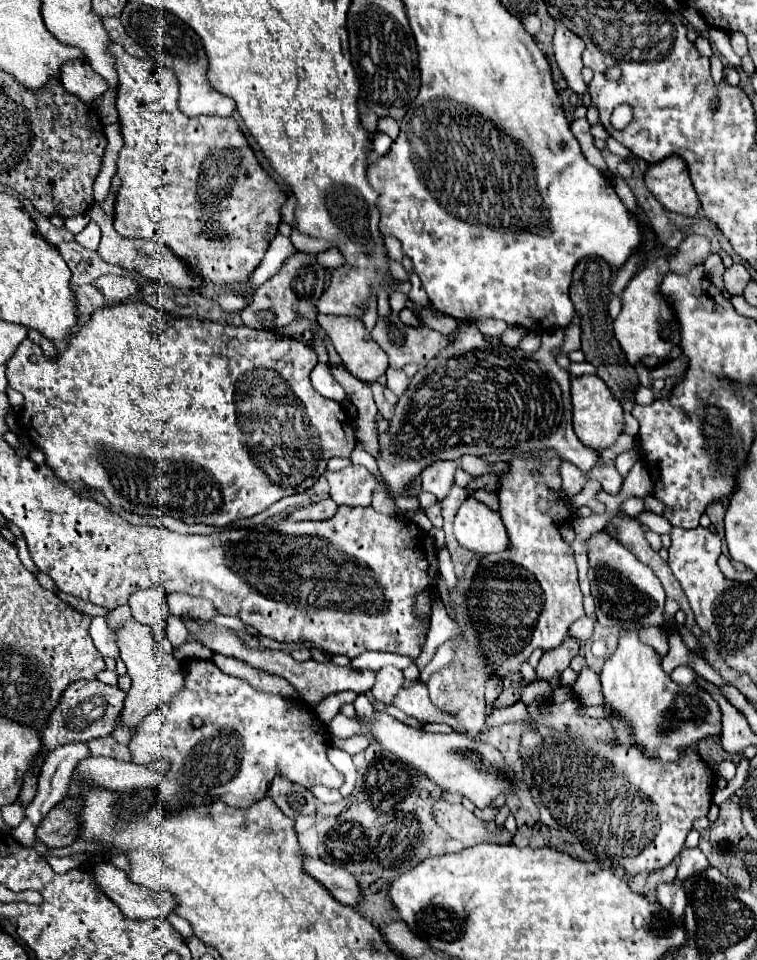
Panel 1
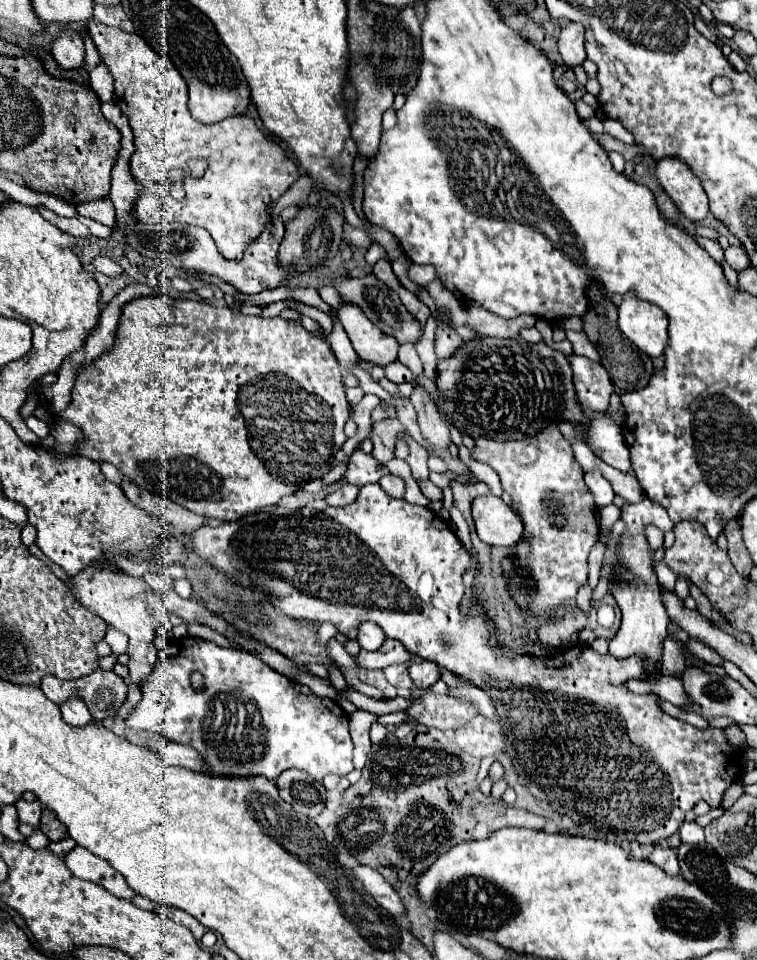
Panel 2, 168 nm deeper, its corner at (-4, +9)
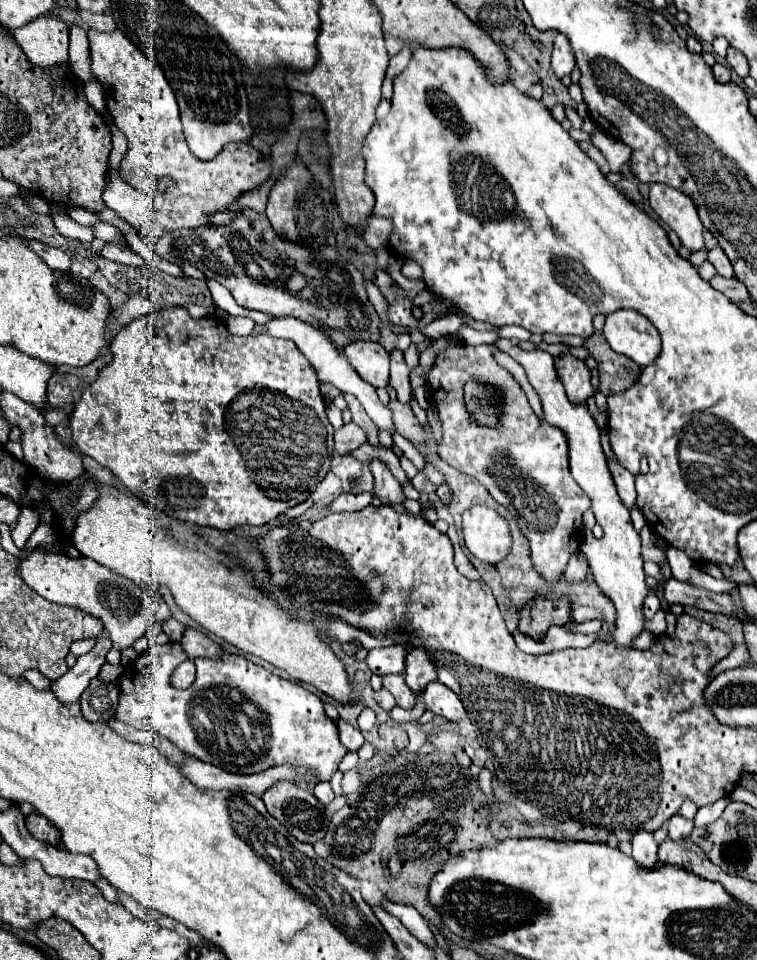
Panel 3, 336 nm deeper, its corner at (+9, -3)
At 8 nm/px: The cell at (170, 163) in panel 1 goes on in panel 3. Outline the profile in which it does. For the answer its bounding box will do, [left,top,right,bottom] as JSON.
[87,29,271,231]

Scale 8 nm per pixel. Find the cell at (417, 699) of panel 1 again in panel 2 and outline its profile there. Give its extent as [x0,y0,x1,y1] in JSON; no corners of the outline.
[410,661,440,689]

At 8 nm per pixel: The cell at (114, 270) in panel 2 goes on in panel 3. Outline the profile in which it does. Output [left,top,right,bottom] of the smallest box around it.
[27,241,71,271]

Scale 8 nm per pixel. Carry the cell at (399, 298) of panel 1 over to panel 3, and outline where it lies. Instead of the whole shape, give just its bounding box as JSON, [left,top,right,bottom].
[263,317,395,435]

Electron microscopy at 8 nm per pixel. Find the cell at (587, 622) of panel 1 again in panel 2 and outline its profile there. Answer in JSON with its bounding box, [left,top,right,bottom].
[576,585,594,615]

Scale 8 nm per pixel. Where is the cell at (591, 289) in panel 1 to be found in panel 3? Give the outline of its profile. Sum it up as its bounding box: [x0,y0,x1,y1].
[585,331,641,395]

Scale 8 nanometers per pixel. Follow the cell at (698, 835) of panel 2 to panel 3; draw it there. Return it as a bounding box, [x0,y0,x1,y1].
[667,813,693,841]

